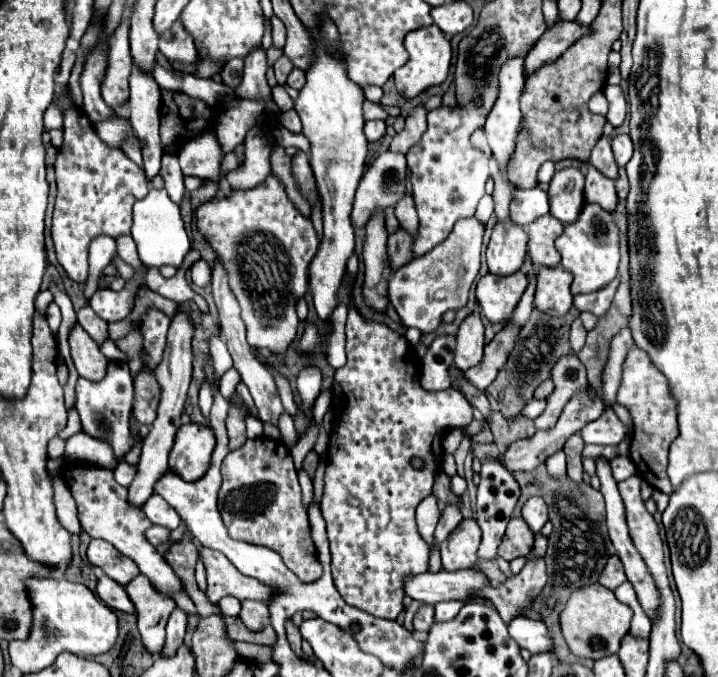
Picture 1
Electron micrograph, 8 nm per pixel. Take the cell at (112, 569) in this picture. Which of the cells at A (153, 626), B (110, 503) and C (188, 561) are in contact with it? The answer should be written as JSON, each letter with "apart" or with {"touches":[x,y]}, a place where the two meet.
{"A":{"touches":[132,579]},"B":{"touches":[119,552]},"C":"apart"}

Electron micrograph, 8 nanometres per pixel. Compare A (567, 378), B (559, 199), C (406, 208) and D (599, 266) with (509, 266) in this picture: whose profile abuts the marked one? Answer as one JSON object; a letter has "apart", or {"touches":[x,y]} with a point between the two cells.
{"A":"apart","B":"apart","C":"apart","D":"apart"}

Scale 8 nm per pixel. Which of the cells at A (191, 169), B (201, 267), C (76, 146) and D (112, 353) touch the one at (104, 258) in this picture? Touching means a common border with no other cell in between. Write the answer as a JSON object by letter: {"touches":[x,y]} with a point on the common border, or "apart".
{"A":"apart","B":"apart","C":{"touches":[87,252]},"D":"apart"}

